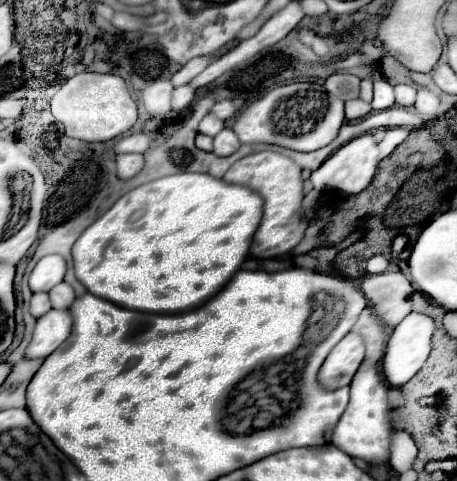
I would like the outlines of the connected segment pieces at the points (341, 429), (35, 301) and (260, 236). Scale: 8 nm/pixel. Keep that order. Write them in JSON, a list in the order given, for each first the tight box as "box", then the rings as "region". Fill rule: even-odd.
[{"box":[331,366,391,464],"region":[[[361,366],[351,382],[351,400],[343,416],[339,418],[331,444],[343,450],[349,456],[357,456],[369,464],[381,464],[389,460],[389,436],[391,436],[391,422],[389,422],[389,404],[387,404],[387,382],[379,378],[375,366]]]},{"box":[31,292,51,318],"region":[[[37,292],[37,294],[33,294],[33,298],[31,298],[31,314],[35,316],[35,318],[39,318],[39,316],[43,316],[45,312],[49,312],[51,310],[51,302],[49,302],[49,296],[45,294],[45,292]]]},{"box":[223,152,307,258],"region":[[[255,152],[241,160],[237,160],[223,176],[229,184],[241,184],[257,192],[265,202],[263,220],[253,236],[253,244],[249,250],[251,258],[283,258],[293,252],[293,248],[303,240],[307,220],[303,220],[301,212],[301,200],[303,200],[303,180],[301,180],[301,168],[287,156],[279,152]]]}]

